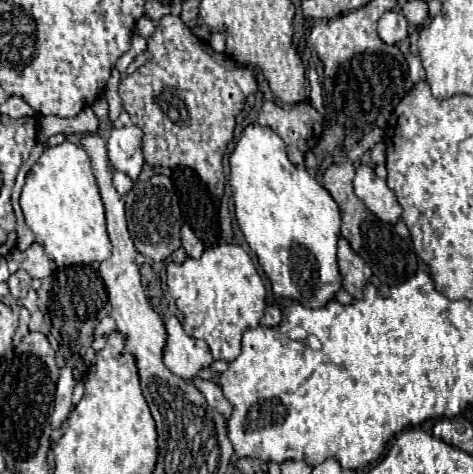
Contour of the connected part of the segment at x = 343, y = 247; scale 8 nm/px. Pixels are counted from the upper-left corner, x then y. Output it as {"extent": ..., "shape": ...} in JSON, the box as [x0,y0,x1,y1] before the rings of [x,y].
{"extent":[339,238,371,298],"shape":[[[345,238],[339,240],[339,268],[343,276],[343,288],[355,298],[363,298],[363,286],[371,278],[371,268],[355,254]]]}

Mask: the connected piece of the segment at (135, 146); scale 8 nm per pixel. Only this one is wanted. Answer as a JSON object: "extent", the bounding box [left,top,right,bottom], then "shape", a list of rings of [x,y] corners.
{"extent":[107,126,145,180],"shape":[[[137,126],[113,128],[111,136],[107,140],[109,160],[111,160],[113,170],[125,172],[131,180],[137,180],[141,174],[141,168],[145,164],[141,144],[143,144],[141,128],[137,128]]]}

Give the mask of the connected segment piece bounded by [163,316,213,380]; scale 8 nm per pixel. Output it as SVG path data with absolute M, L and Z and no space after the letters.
M169 316L165 320L165 328L167 344L163 348L163 362L173 374L187 380L193 378L201 368L211 366L213 356L209 352L209 346L203 340L187 336L175 316Z

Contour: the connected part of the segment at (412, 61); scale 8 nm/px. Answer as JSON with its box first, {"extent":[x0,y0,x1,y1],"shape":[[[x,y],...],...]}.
{"extent":[407,54,425,84],"shape":[[[409,54],[407,56],[407,64],[409,64],[409,74],[411,74],[411,80],[417,84],[417,82],[423,82],[425,80],[425,70],[421,66],[421,60],[415,56],[415,54]]]}

